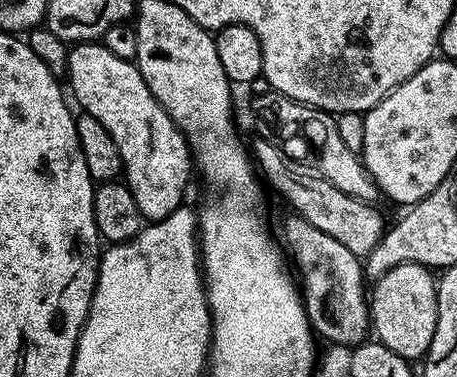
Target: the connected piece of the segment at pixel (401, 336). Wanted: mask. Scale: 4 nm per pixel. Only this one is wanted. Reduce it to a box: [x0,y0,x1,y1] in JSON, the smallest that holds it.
[368,262,437,360]

